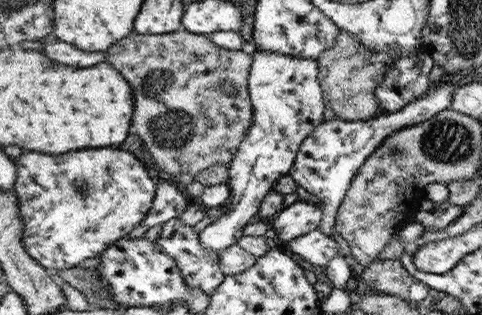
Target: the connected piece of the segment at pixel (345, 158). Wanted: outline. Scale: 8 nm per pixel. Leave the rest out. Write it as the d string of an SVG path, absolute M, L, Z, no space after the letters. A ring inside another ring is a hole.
M440 82L438 89L429 90L426 96L421 96L398 112L380 113L365 121L348 122L338 118L331 121L324 120L314 132L310 133L310 136L302 141L288 174L306 191L306 197L312 194L320 199L320 203L316 203L323 211L323 220L318 228L320 231L327 237L332 237L338 207L348 192L352 179L357 175L364 161L384 142L384 139L393 132L399 132L401 128L420 124L436 116L442 110L448 109L454 93L454 85L450 82Z

